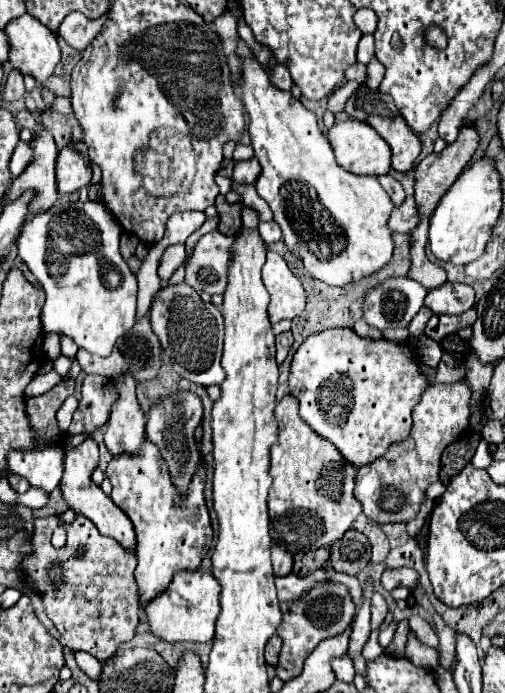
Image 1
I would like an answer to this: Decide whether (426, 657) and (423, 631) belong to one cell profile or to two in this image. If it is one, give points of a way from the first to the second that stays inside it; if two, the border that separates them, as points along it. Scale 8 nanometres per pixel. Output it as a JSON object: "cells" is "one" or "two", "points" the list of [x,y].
{"cells":"two","points":[[411,633],[415,635],[415,637],[419,639],[421,643],[424,643],[426,646],[434,648],[438,652]]}

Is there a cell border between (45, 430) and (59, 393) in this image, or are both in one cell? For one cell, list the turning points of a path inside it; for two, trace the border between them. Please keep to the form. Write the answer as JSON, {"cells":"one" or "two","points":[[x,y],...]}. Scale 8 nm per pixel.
{"cells":"one","points":[[48,411]]}

